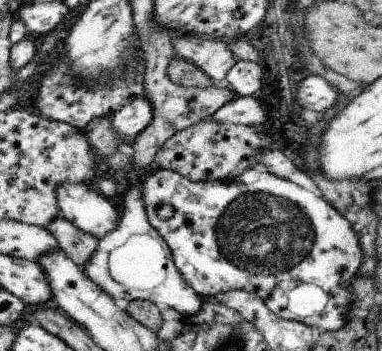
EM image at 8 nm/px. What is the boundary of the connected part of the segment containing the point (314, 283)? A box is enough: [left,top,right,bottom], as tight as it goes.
[140,168,362,330]

